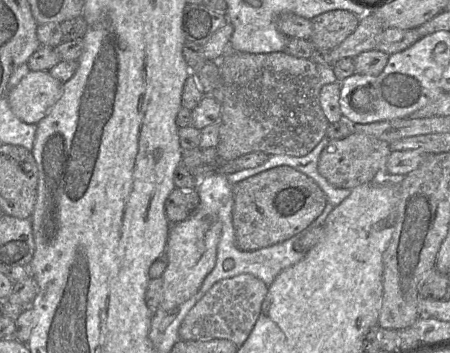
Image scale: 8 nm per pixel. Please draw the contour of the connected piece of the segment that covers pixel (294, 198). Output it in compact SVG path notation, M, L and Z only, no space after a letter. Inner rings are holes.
M287 165L276 166L232 185L232 220L235 243L241 251L254 251L283 242L307 228L324 211L325 193L307 175Z

